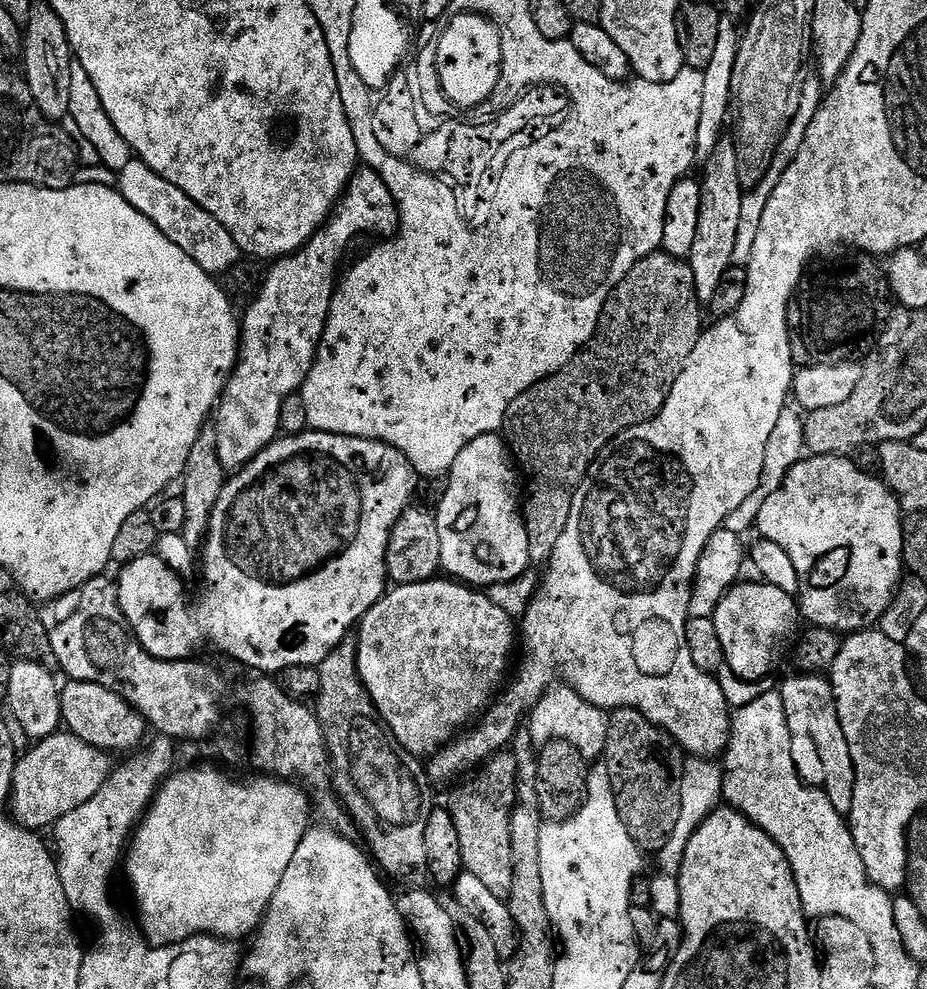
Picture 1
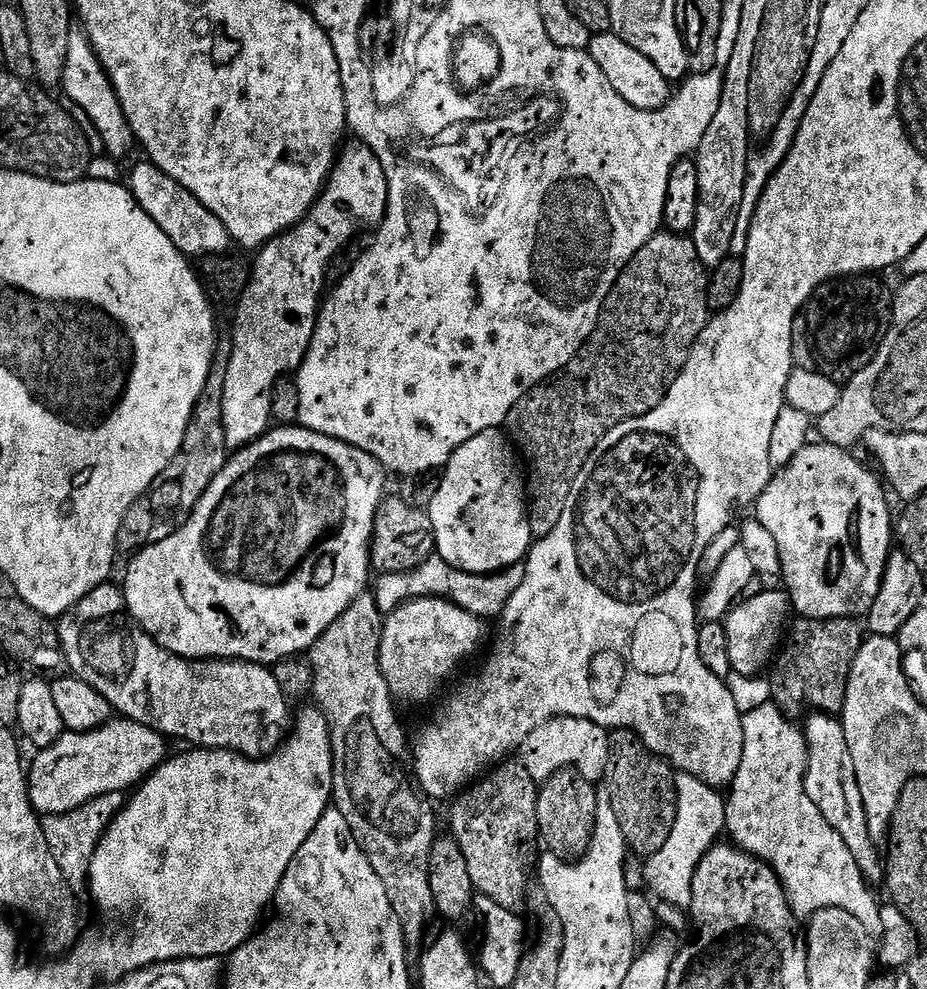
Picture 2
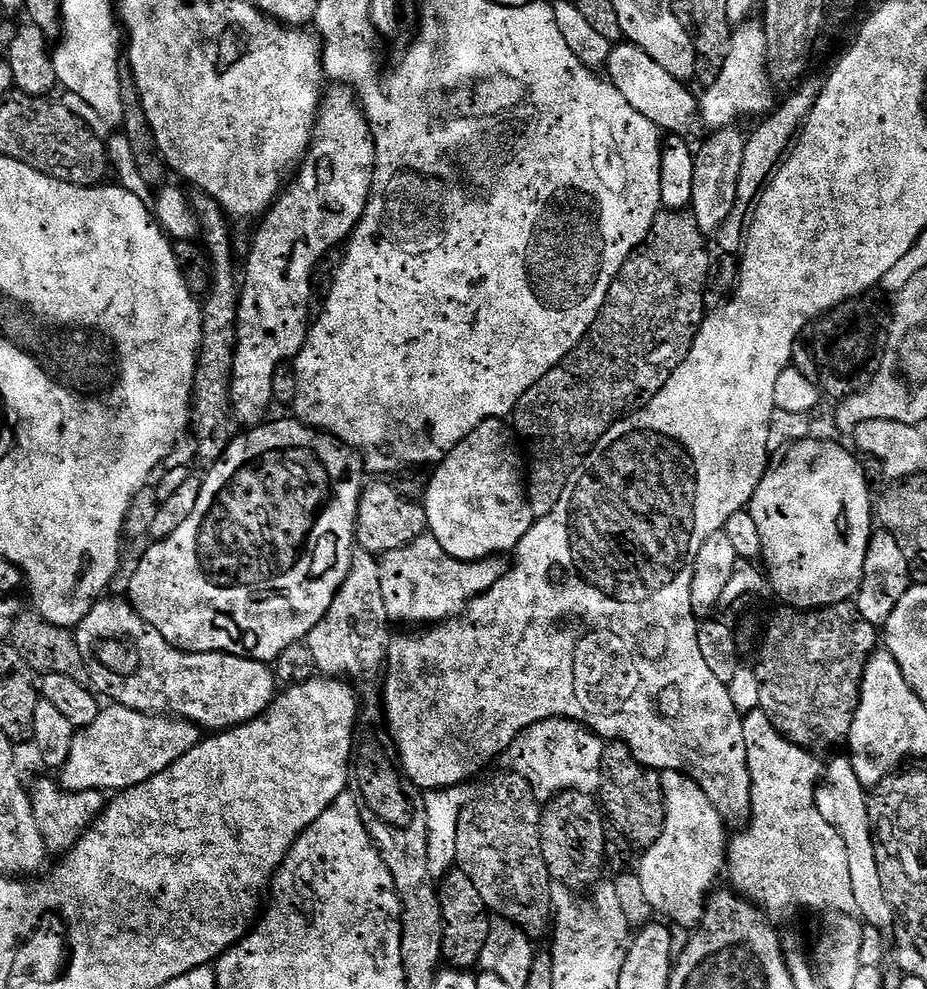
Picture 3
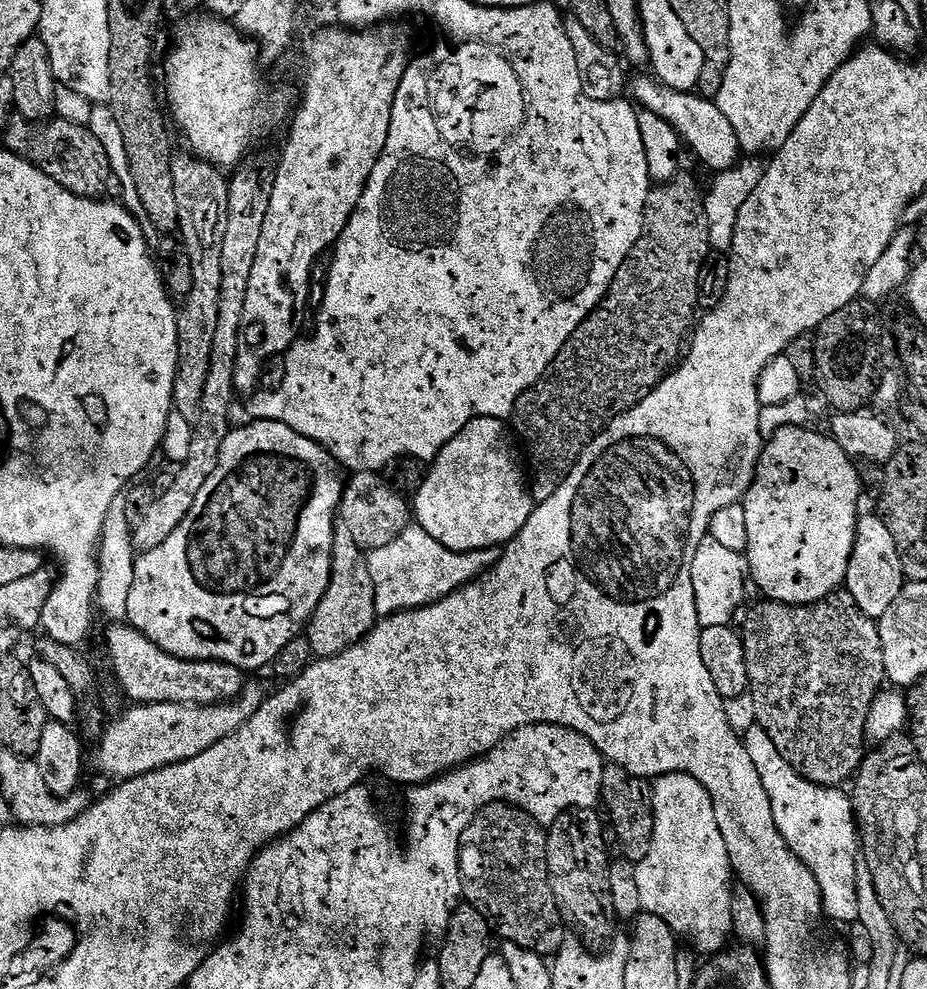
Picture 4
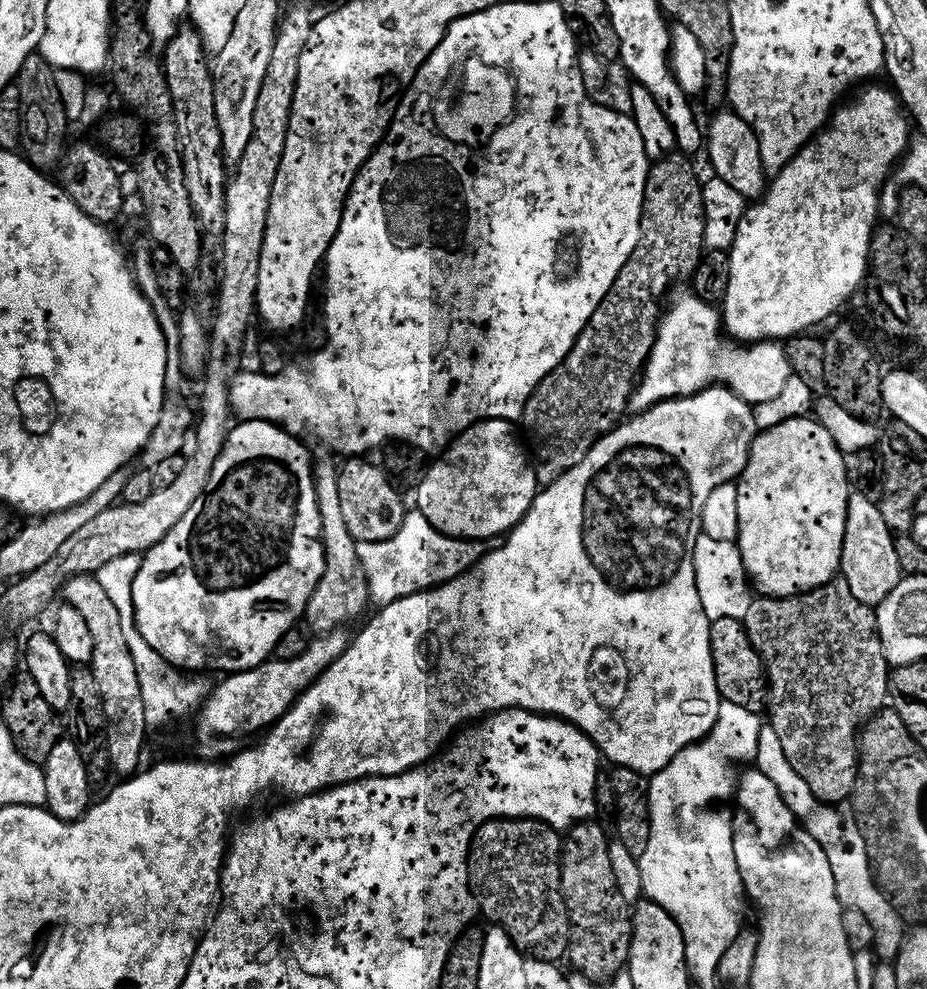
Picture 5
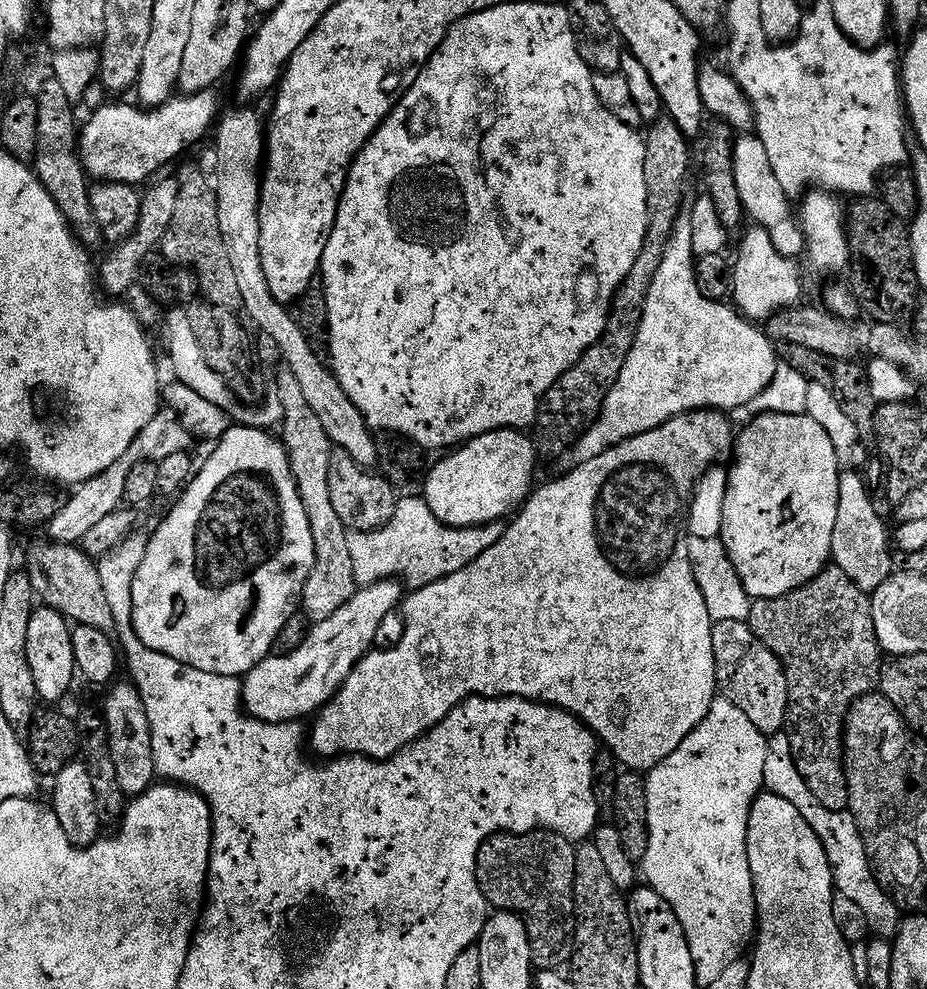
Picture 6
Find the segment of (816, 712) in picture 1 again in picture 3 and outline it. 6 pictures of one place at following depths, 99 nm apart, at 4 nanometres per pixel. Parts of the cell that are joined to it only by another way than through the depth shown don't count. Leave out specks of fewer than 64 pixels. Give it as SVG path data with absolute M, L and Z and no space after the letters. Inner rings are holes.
M847 755L840 756L826 764L822 783L816 792L816 805L838 830L842 842L846 842L846 859L850 865L850 886L854 889L854 902L858 902L859 919L869 928L888 930L897 923L896 911L890 906L890 898L886 898L886 889L882 886L882 873L878 870L878 854L876 853L876 834L870 807L869 793L858 782L858 774L854 774L854 766Z

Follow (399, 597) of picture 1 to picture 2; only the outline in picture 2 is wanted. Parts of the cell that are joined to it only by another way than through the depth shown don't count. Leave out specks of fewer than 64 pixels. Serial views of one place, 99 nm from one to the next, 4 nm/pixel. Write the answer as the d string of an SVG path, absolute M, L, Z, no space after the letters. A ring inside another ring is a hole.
M437 596L418 597L398 605L386 616L380 643L380 669L393 700L401 705L435 701L436 691L455 674L456 667L479 650L484 624L481 617Z

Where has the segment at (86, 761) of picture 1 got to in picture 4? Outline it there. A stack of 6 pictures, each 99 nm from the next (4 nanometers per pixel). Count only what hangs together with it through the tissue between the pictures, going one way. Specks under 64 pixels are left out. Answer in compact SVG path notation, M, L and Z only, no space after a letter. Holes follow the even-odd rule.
M249 683L231 702L218 704L142 704L132 706L104 729L96 748L96 768L117 781L132 780L147 772L193 760L222 738L234 734L256 713L266 699L258 685Z

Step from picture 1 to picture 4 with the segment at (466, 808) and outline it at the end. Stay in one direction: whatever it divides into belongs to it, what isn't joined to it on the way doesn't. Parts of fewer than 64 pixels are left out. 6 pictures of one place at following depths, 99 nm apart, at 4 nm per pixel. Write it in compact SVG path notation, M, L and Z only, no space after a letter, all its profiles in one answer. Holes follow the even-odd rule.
M503 802L483 808L470 822L470 826L466 826L460 839L460 879L464 881L463 899L488 919L499 939L501 936L501 941L517 944L519 948L537 952L545 958L555 957L565 944L566 917L554 898L548 877L548 833L532 817L531 812L523 812Z

